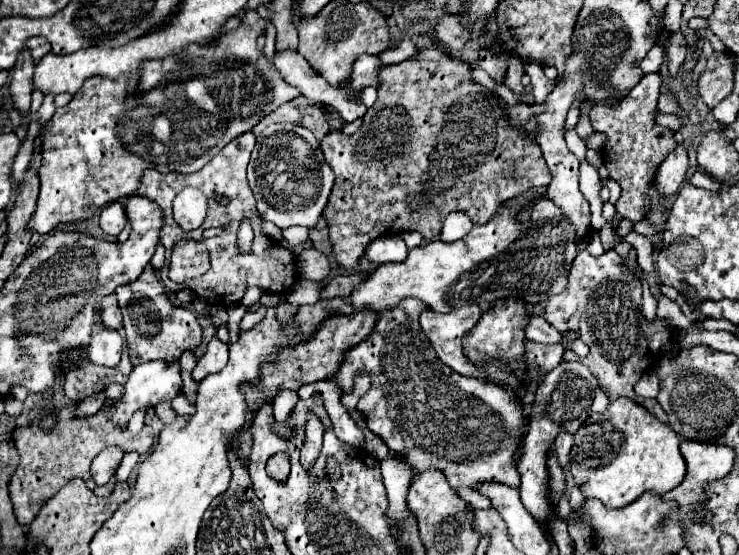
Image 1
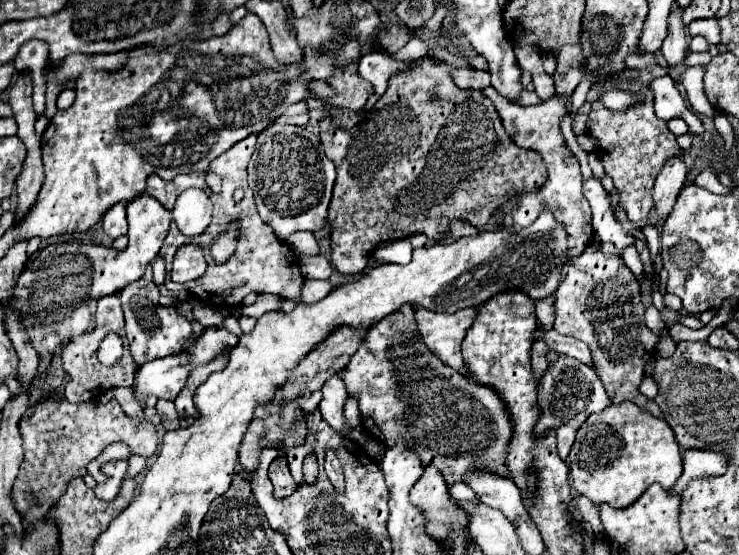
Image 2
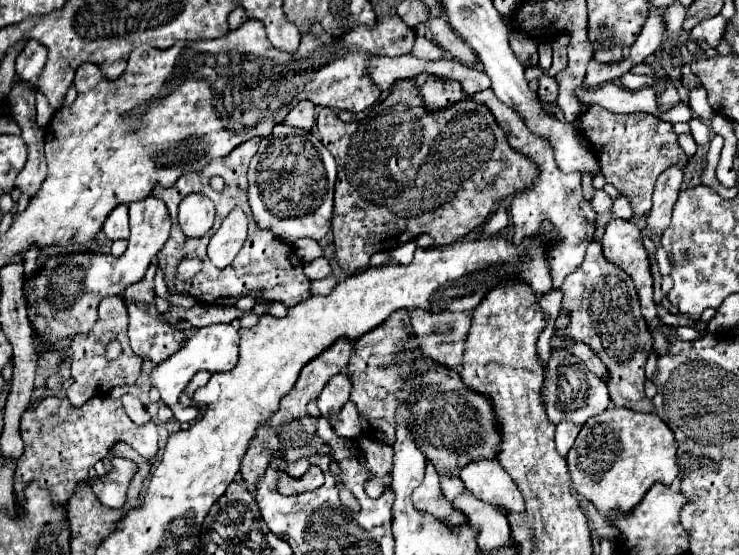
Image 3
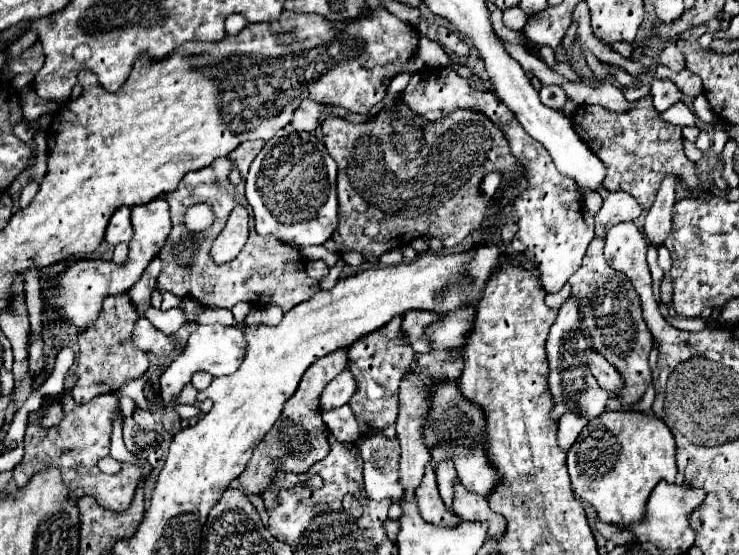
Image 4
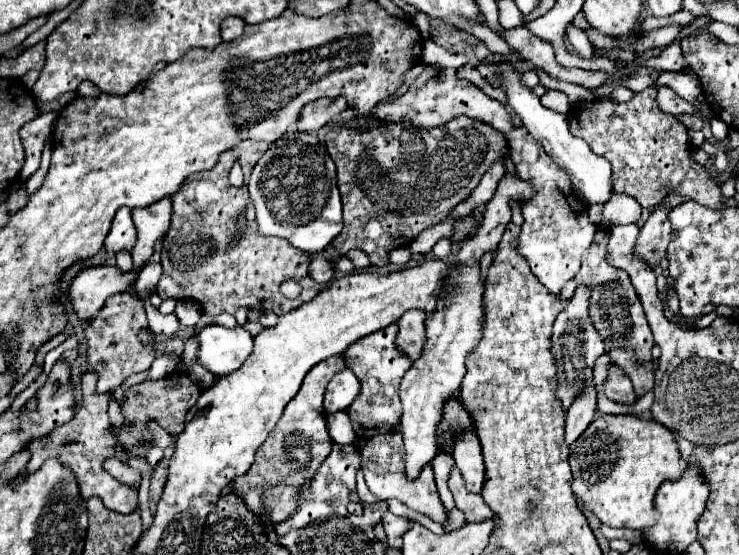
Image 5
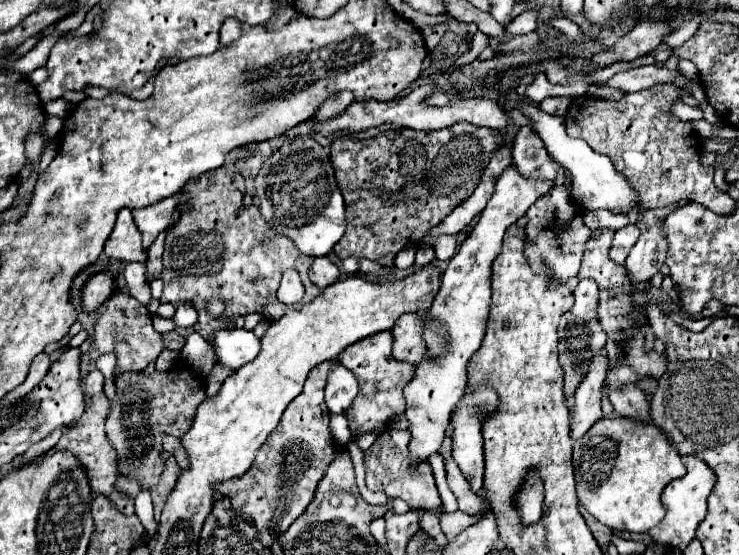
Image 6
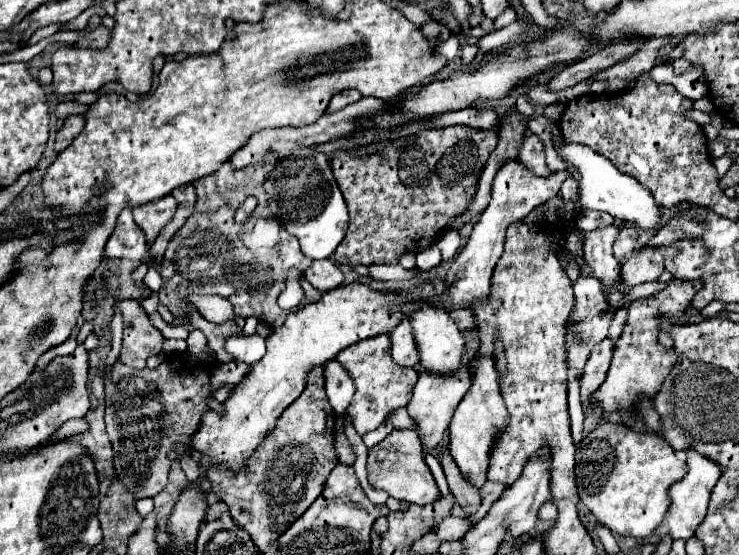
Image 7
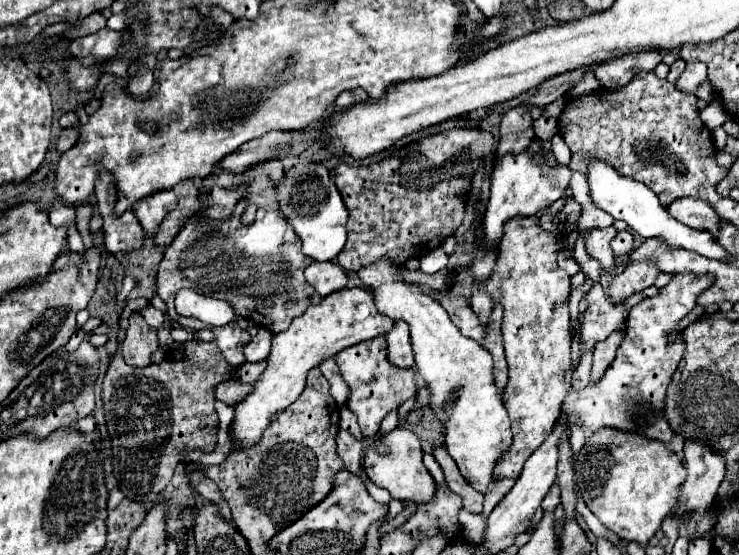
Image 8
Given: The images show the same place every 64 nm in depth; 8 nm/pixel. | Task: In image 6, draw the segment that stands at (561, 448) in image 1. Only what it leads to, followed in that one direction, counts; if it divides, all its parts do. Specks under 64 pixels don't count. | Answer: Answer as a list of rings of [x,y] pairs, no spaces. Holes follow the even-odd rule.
[[[606,350],[598,352],[592,358],[588,376],[582,380],[574,394],[574,414],[570,420],[570,438],[578,440],[588,432],[588,428],[602,418],[600,410],[600,396],[602,396],[602,384],[606,380]]]

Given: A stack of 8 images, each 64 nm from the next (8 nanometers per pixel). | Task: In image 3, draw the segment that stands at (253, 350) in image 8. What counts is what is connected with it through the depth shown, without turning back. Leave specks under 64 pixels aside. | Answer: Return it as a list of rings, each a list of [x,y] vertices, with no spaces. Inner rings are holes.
[[[214,324],[214,326],[206,326],[196,330],[188,342],[180,348],[180,352],[172,354],[170,358],[162,360],[152,372],[150,372],[150,384],[154,388],[158,388],[162,400],[172,408],[174,416],[180,422],[192,422],[198,416],[198,408],[190,406],[184,408],[178,404],[178,396],[180,392],[186,388],[186,384],[190,382],[190,378],[200,372],[200,370],[208,370],[208,372],[222,372],[222,370],[230,370],[236,364],[236,356],[238,356],[238,330],[234,330],[230,324]]]

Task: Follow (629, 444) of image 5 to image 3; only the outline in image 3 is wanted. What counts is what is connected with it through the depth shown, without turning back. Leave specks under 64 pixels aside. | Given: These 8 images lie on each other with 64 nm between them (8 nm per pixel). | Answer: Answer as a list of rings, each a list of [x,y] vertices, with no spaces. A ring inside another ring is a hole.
[[[608,408],[602,414],[592,416],[582,426],[566,460],[574,490],[586,500],[590,500],[602,514],[608,514],[612,510],[630,512],[644,498],[644,494],[654,482],[662,482],[664,486],[670,486],[680,476],[674,432],[656,414],[644,414],[630,408]]]

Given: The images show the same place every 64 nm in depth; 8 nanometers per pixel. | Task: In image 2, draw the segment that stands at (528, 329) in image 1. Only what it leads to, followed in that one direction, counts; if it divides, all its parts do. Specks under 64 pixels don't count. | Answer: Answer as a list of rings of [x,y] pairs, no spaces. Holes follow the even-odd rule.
[[[536,326],[534,328],[534,340],[544,340],[552,350],[560,352],[560,354],[566,354],[566,356],[572,356],[588,366],[592,366],[592,358],[590,358],[590,350],[584,342],[580,342],[578,338],[572,338],[572,336],[562,336],[558,334],[554,328],[546,330],[544,326]]]

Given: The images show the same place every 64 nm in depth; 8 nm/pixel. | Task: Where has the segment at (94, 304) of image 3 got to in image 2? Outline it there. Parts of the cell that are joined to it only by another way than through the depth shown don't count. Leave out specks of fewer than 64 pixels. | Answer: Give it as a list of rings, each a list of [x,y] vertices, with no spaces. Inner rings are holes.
[[[140,194],[130,200],[126,205],[126,214],[128,246],[124,250],[76,240],[50,244],[42,248],[18,276],[10,304],[18,314],[26,314],[26,326],[28,330],[34,330],[30,342],[38,352],[38,372],[42,376],[46,376],[54,350],[60,342],[70,342],[94,330],[96,302],[102,296],[114,294],[138,280],[150,260],[156,258],[162,240],[166,238],[172,214],[158,200],[148,198],[148,194]]]

